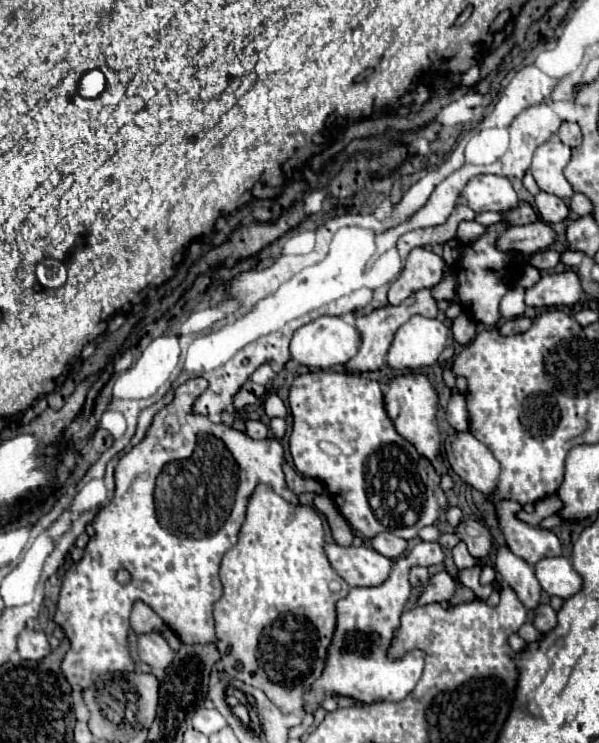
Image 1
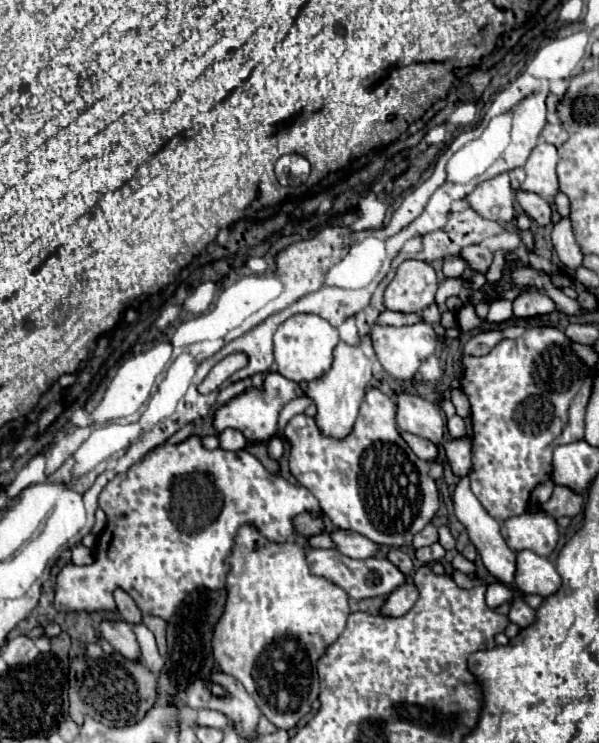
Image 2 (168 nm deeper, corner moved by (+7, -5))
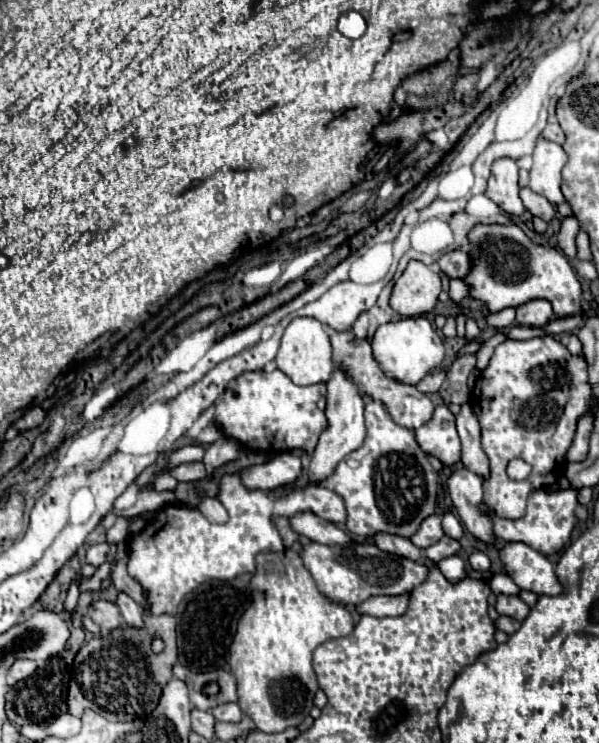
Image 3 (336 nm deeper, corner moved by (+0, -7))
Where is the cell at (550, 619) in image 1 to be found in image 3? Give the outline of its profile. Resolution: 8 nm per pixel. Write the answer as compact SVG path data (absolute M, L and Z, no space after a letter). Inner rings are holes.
M499 595L495 609L499 615L507 615L507 617L513 617L517 621L523 621L529 613L527 603L523 603L519 597L509 597L509 595Z

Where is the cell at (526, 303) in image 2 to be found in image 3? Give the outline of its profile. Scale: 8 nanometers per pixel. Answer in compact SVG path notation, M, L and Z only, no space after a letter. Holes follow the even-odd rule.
M533 299L517 307L517 323L523 327L543 327L553 319L553 307L545 299Z

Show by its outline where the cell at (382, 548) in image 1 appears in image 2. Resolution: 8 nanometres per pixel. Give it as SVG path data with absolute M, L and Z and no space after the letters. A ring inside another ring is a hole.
M336 529L330 533L336 549L340 553L344 553L346 557L354 557L354 559L366 559L366 557L374 557L380 547L376 543L372 543L370 539L366 539L364 535L358 533L348 533L344 529Z

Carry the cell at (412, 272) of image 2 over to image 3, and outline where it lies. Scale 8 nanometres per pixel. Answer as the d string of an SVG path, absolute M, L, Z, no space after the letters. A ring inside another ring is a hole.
M409 261L393 287L391 307L403 317L431 313L439 301L441 289L441 275L433 267L427 267L421 261Z

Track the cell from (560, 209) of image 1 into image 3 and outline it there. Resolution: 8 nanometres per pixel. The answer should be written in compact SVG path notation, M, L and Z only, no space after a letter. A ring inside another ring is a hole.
M529 187L521 189L519 195L521 195L521 201L523 201L525 209L527 209L531 215L537 215L537 217L541 217L541 219L547 221L547 223L555 217L555 207L553 207L543 195L533 193Z

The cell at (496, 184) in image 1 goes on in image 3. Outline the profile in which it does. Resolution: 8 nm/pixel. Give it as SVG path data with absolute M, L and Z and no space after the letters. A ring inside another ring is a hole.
M499 159L493 163L489 185L485 195L493 199L505 213L509 215L523 215L525 207L519 199L519 173L517 163L513 159Z

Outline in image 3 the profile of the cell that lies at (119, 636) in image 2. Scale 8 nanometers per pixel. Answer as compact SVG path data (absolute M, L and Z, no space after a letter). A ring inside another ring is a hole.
M95 601L95 603L89 607L89 617L91 617L101 629L107 629L107 631L125 627L117 605L115 605L115 603L109 603L109 601Z

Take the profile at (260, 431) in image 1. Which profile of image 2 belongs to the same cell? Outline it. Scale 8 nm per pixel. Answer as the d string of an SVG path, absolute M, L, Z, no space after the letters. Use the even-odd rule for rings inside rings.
M226 429L218 435L220 439L220 449L226 449L226 451L238 451L238 449L244 449L246 447L246 439L240 431L236 429Z

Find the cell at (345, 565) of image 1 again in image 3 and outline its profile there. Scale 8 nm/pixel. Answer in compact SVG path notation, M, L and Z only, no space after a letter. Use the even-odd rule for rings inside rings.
M309 543L301 557L303 557L305 567L313 575L319 591L323 595L327 595L331 601L343 603L343 605L361 605L363 601L367 601L369 597L375 597L375 595L411 593L427 577L425 565L409 561L409 559L399 559L397 555L387 555L387 553L379 551L375 545L363 545L363 543L353 543L351 547L331 547L331 545L321 545L321 543Z

